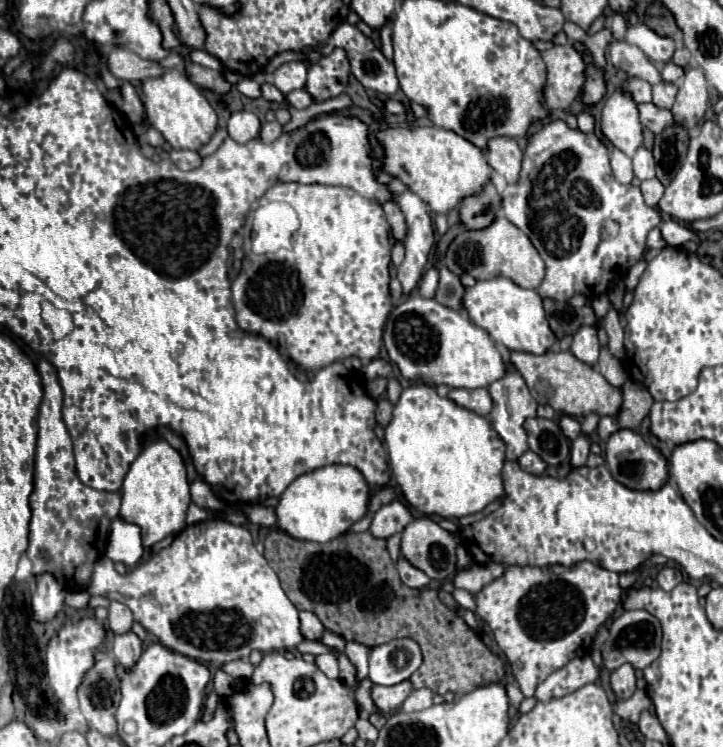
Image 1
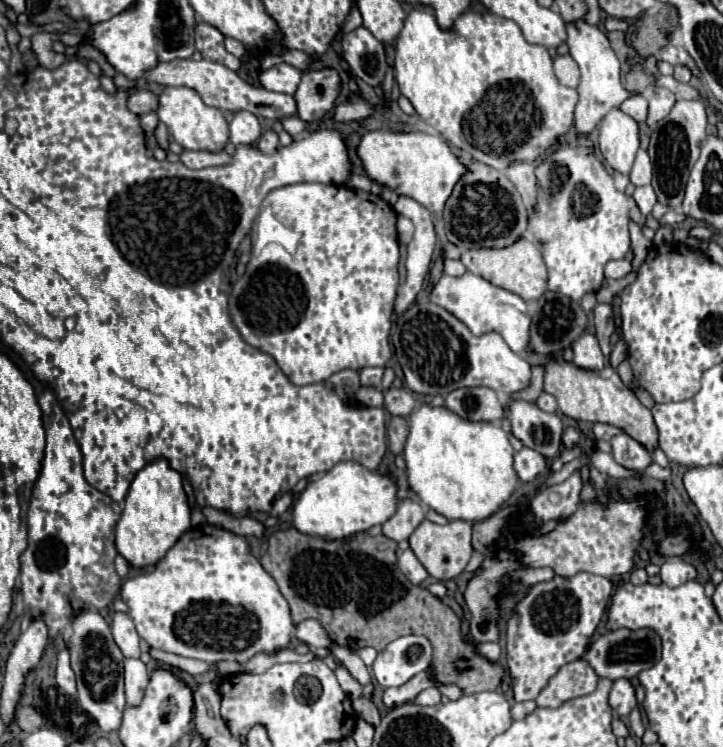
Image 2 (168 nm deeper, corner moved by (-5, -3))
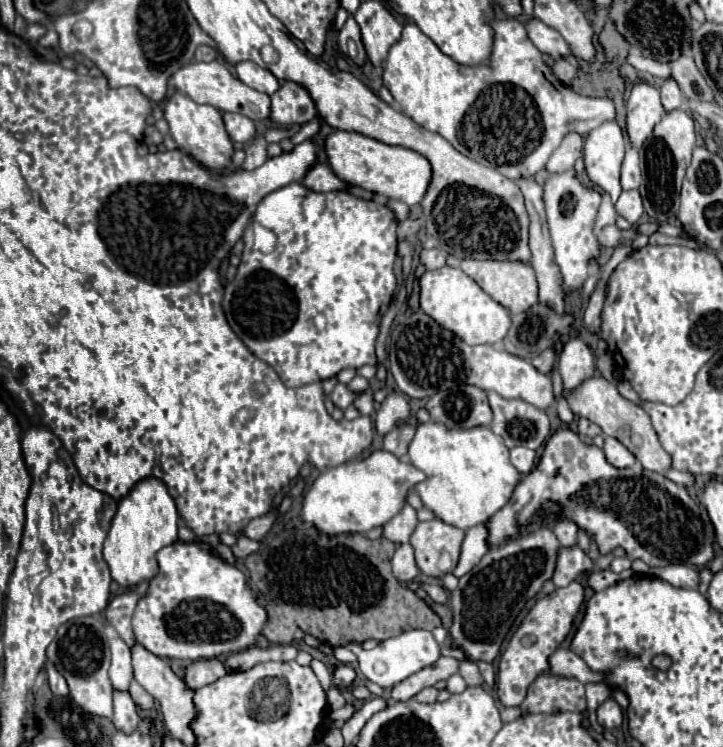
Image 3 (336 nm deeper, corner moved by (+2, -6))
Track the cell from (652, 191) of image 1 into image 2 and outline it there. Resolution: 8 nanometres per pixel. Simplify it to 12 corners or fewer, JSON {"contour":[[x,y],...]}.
{"contour":[[651,186],[635,188],[633,200],[643,216],[657,202]]}

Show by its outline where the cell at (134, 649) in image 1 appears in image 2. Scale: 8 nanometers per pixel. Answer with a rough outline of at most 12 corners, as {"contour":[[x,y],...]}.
{"contour":[[125,660],[125,700],[139,706],[147,688],[147,666]]}

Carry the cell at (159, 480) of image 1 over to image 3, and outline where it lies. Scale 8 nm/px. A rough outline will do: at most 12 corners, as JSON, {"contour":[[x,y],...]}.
{"contour":[[146,477],[120,499],[104,559],[122,587],[152,579],[178,539],[168,487]]}

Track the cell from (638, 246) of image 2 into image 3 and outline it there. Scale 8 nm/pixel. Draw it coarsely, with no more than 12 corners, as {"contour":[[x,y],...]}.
{"contour":[[616,121],[584,141],[586,173],[616,203],[624,133]]}

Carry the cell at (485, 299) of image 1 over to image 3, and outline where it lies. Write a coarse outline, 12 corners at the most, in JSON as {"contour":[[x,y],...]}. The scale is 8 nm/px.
{"contour":[[462,269],[420,277],[420,307],[468,345],[500,345],[510,313]]}

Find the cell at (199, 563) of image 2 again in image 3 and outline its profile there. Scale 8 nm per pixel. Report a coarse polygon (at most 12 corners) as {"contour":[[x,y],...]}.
{"contour":[[208,543],[158,551],[132,615],[162,659],[256,645],[268,613]]}

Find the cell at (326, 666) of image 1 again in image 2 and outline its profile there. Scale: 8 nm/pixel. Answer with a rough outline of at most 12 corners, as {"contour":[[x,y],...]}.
{"contour":[[343,666],[335,670],[343,692],[351,700],[363,694],[361,686]]}

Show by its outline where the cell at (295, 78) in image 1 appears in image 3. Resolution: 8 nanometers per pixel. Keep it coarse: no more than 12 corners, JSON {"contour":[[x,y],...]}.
{"contour":[[252,61],[236,65],[238,79],[268,95],[280,89],[278,79]]}

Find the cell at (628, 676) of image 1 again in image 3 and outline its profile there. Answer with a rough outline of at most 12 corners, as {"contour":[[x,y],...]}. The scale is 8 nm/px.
{"contour":[[612,697],[598,707],[598,723],[606,729],[620,727],[624,719]]}

